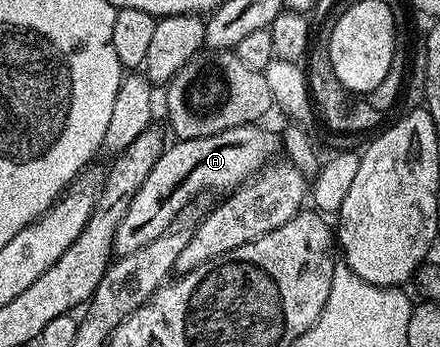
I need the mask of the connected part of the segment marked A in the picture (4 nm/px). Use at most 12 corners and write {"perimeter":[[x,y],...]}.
{"perimeter":[[243,124],[165,147],[116,235],[117,257],[166,233],[199,192],[227,194],[278,152]]}

